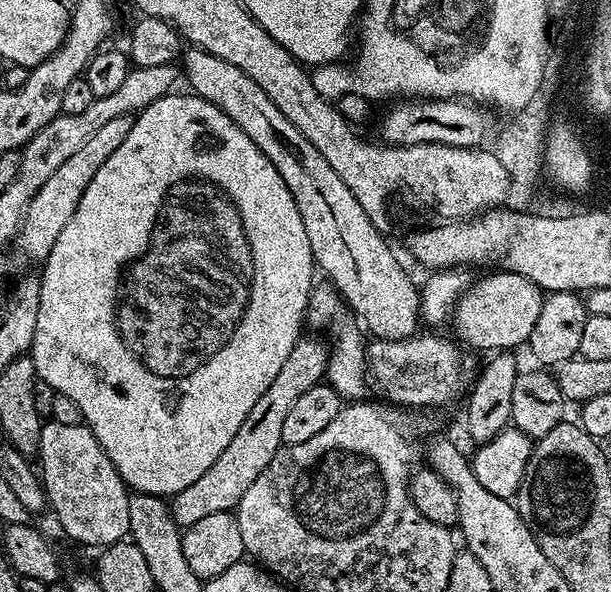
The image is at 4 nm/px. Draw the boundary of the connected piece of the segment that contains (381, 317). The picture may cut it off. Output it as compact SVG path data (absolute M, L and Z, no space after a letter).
M190 47L181 54L180 65L193 96L220 107L220 111L268 155L272 167L280 171L280 179L288 183L288 191L292 191L292 199L296 199L296 207L300 207L300 219L304 219L304 231L308 231L315 266L326 272L325 280L344 298L349 312L361 322L365 332L383 341L404 341L415 336L420 329L422 311L419 286L416 281L414 285L398 263L393 247L382 238L385 237L383 230L368 219L364 207L356 203L356 195L348 191L344 179L328 167L328 159L296 131L293 123L284 119L280 107L264 95L264 87L260 87L256 79L244 75L240 67L232 67L228 59Z

